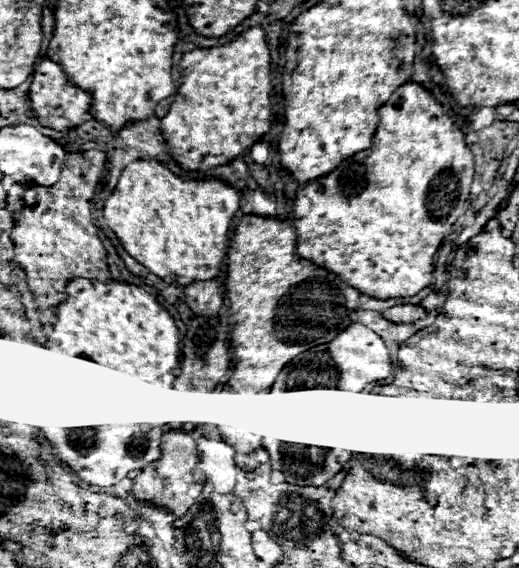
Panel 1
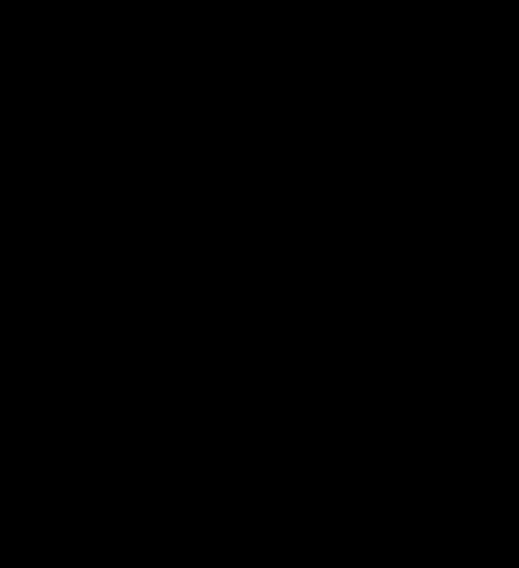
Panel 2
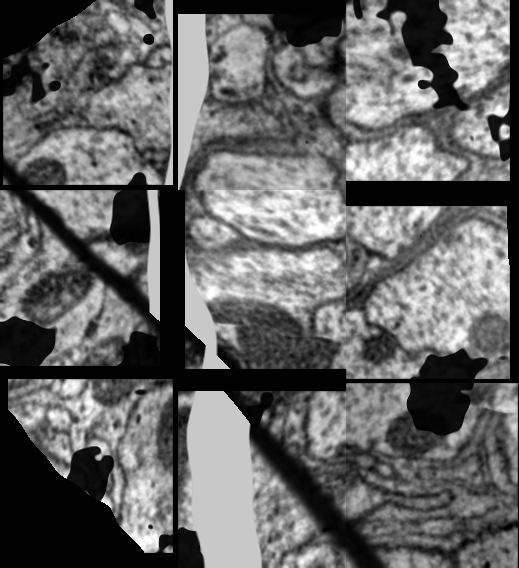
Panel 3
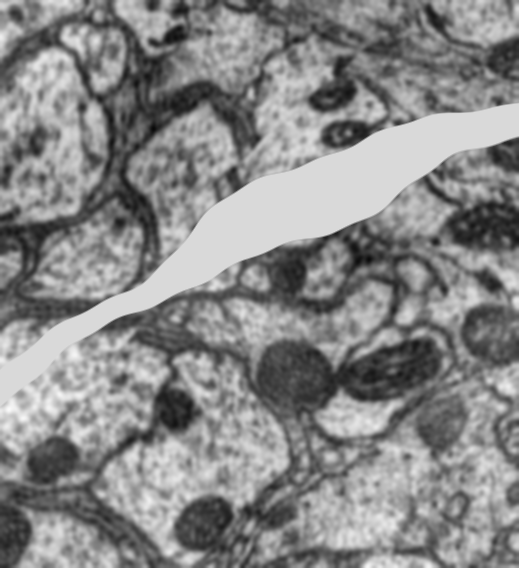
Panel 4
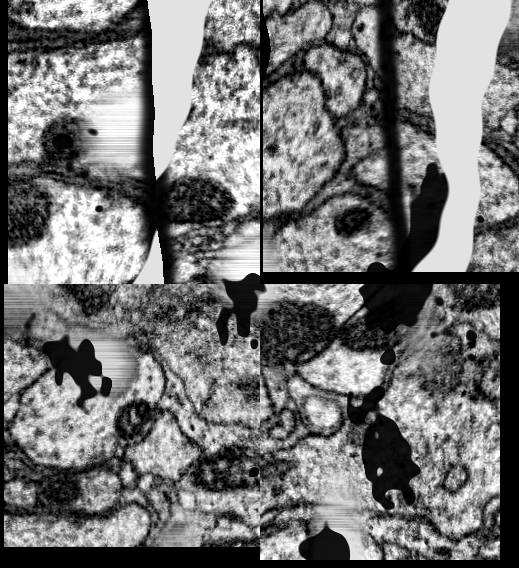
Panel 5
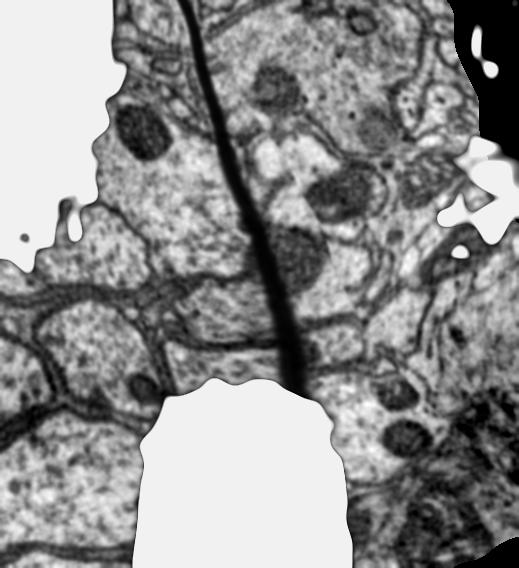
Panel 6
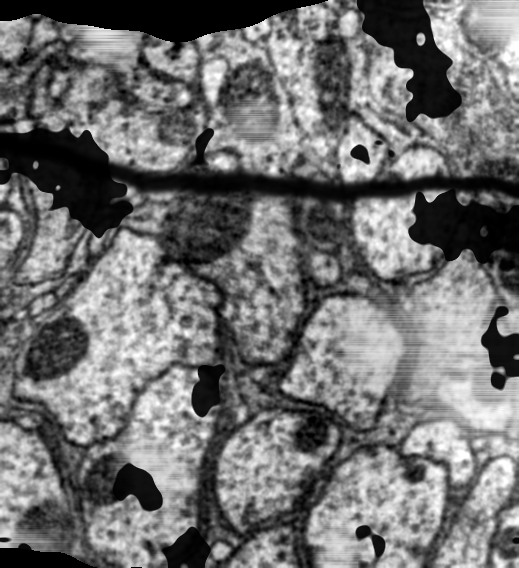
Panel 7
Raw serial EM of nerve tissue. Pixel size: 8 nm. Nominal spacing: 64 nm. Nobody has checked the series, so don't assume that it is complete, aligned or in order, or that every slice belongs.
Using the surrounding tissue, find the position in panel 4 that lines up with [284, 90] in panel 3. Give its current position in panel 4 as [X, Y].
[130, 62]

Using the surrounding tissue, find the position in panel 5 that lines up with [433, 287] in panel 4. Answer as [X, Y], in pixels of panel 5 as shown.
[179, 523]

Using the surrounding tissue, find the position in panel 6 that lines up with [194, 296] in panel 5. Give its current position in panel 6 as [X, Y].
[497, 438]

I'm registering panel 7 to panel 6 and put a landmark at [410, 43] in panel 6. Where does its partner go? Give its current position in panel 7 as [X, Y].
[82, 64]

